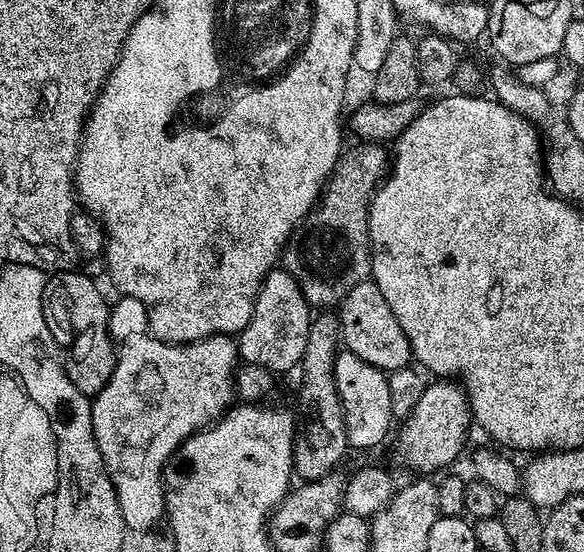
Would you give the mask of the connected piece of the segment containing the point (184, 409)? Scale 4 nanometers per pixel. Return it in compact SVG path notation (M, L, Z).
M134 330L131 334L126 334L122 338L122 343L117 343L116 357L112 362L110 379L104 384L104 388L99 394L93 395L90 408L90 428L92 436L98 445L100 457L106 465L106 475L112 480L112 488L116 492L116 500L120 504L120 516L124 520L127 531L150 530L158 521L163 521L166 514L166 486L164 485L164 467L171 461L172 455L178 447L190 437L191 434L211 425L215 420L222 417L227 409L228 401L226 397L232 394L232 377L239 361L238 347L235 339L228 334L213 334L207 338L201 338L195 342L162 342L149 332Z

